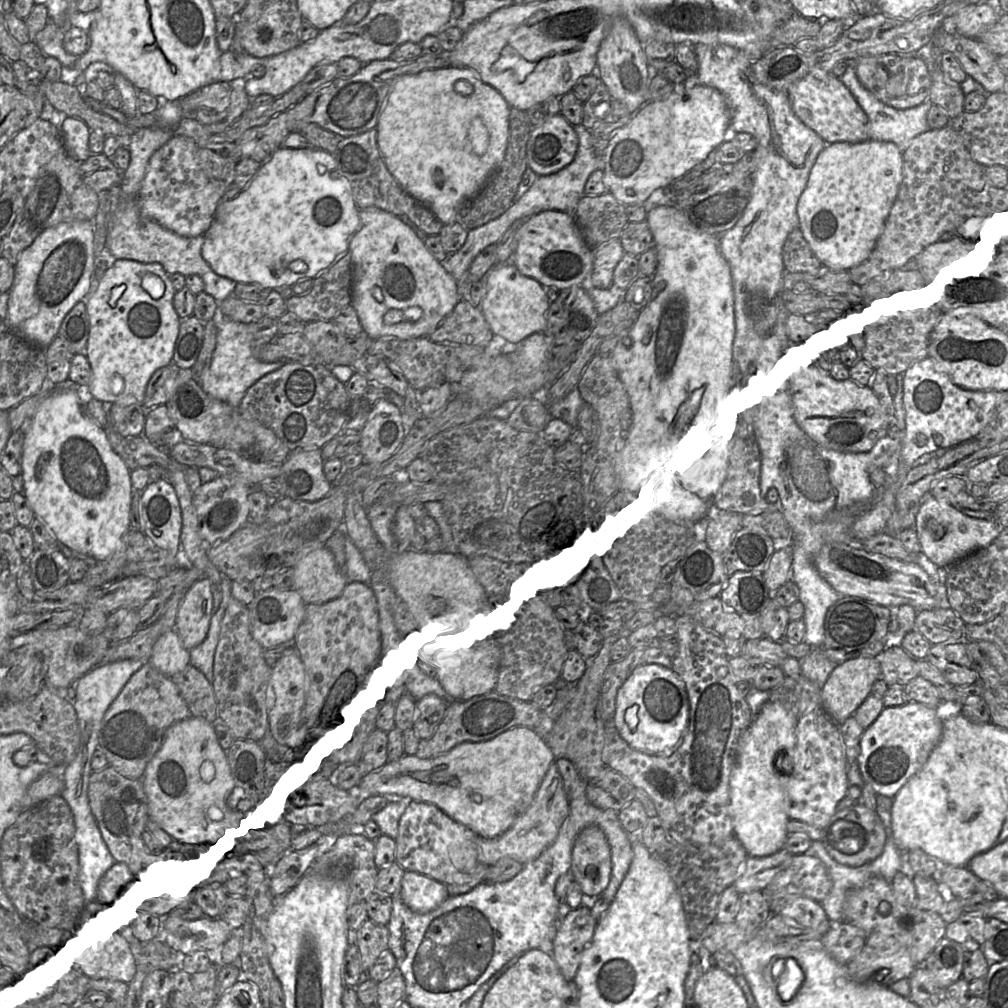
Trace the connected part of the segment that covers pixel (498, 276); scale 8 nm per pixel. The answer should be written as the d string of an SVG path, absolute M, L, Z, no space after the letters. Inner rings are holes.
M510 262L496 264L481 281L484 282L484 297L479 307L494 335L519 343L533 333L544 332L550 301L538 281L521 274Z

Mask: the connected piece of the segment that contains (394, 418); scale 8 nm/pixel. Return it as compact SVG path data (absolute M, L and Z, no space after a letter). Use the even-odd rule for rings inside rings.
M378 400L369 408L360 435L360 447L365 463L380 464L387 461L405 438L401 410L389 400Z

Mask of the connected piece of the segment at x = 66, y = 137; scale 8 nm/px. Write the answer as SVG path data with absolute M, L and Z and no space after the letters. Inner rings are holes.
M63 116L59 130L69 156L78 162L83 162L92 155L88 145L91 129L83 120L73 116Z

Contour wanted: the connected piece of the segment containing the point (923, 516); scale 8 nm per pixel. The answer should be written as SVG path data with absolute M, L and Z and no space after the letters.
M928 493L916 516L915 531L921 552L940 567L949 567L970 553L994 543L1004 528L992 521L976 519L962 514L946 500L939 500Z

